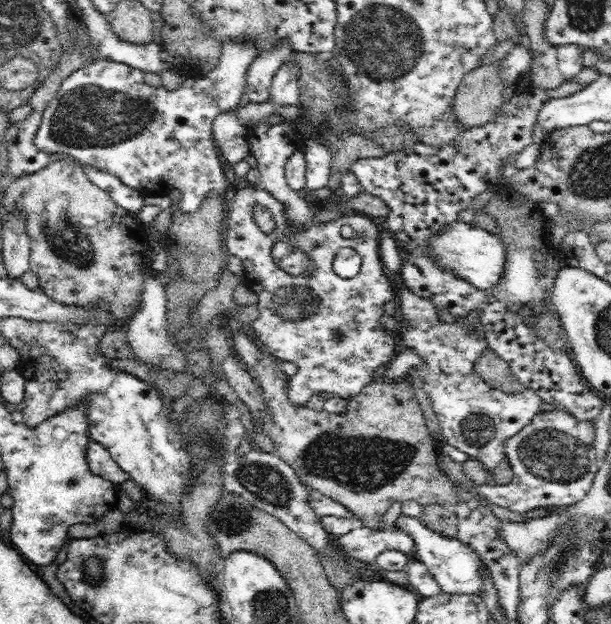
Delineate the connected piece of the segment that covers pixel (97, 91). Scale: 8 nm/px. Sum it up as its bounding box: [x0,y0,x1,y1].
[33,38,260,212]

